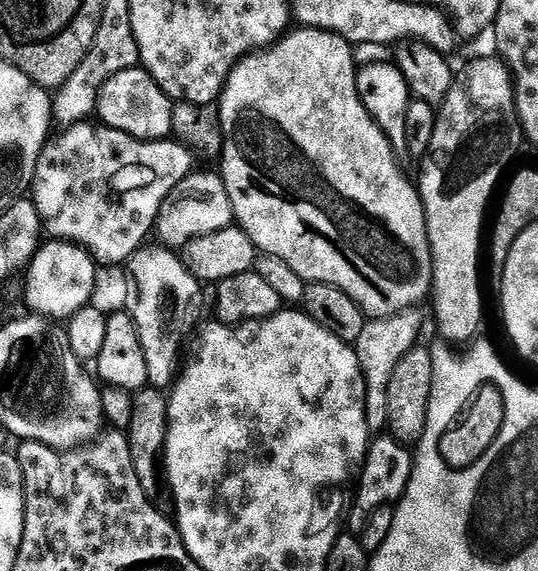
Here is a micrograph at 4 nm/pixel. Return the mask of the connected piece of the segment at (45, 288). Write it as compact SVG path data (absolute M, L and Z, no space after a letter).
M56 238L48 242L42 243L33 259L29 261L29 277L25 280L25 300L29 303L30 313L48 318L50 321L65 322L78 314L75 306L79 306L81 300L81 308L90 305L98 265L89 249L81 247L80 244Z

